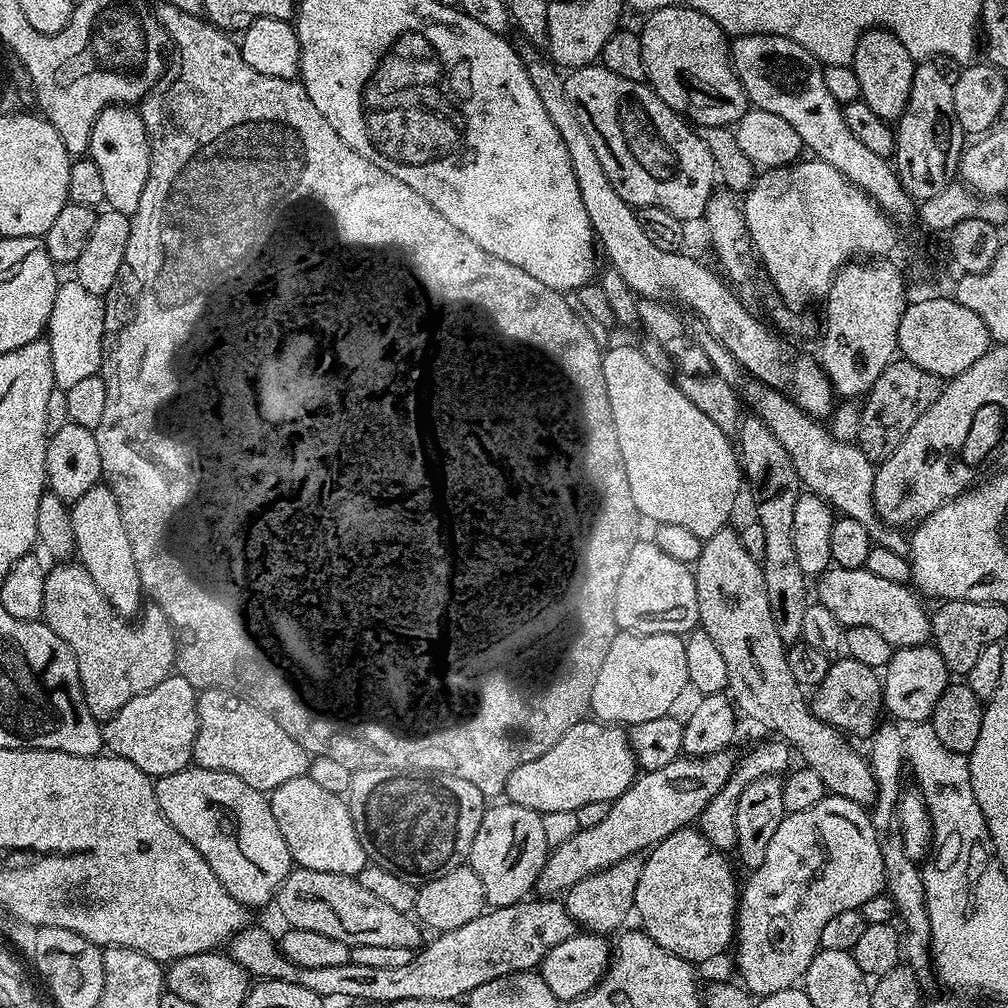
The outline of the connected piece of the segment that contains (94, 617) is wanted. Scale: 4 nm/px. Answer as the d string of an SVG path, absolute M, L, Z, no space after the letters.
M56 562L47 569L42 619L76 655L84 701L96 720L109 720L130 698L146 694L146 690L173 675L176 633L168 615L160 608L148 606L143 609L143 616L144 620L137 619L137 624L132 625L115 612L79 562Z

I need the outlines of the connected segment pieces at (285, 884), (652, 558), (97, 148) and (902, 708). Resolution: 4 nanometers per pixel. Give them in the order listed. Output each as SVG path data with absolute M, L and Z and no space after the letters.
M293 867L276 891L274 908L280 911L285 925L315 930L318 934L326 934L326 938L338 938L338 942L346 942L351 949L358 946L402 946L416 950L422 944L417 921L370 894L370 890L365 890L355 876Z
M641 539L630 550L626 558L626 566L622 566L622 574L618 578L618 590L614 590L614 618L617 629L642 634L687 634L699 625L698 590L696 577L689 565L670 558L651 539Z
M122 104L101 110L92 124L87 155L102 173L104 204L113 212L132 217L138 210L138 202L142 202L142 190L146 190L146 178L150 174L150 142L139 111Z
M931 643L919 644L918 646L906 646L905 648L897 648L895 651L893 651L890 662L882 670L882 683L884 685L884 708L886 709L887 715L889 712L889 714L892 715L889 717L895 718L900 722L905 722L904 720L908 720L907 723L909 725L913 725L927 721L929 717L931 717L932 711L938 703L938 698L941 697L942 692L946 690L950 683L950 673L948 667L946 666L946 662L942 658L942 654L935 648L935 646L933 646Z

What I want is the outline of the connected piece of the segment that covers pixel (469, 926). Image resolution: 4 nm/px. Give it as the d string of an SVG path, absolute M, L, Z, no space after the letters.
M525 898L518 904L486 910L478 918L466 922L466 926L458 926L458 930L439 933L432 938L436 940L430 941L429 944L427 941L406 966L398 966L391 970L379 966L358 966L351 962L342 966L300 968L284 955L275 935L272 937L266 929L255 926L243 928L238 934L234 934L226 945L226 955L234 962L238 962L238 966L245 968L249 977L294 982L306 986L306 990L314 990L314 994L325 998L345 996L348 1000L369 1000L372 1004L384 1004L384 1006L391 1006L399 1000L460 1000L478 986L482 986L482 982L494 982L494 978L502 978L506 974L515 972L533 971L548 951L558 946L558 942L566 942L566 938L577 935L578 925L570 918L570 914L559 899L532 899Z

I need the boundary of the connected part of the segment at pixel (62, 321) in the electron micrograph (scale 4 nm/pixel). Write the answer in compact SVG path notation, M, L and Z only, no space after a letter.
M75 278L69 279L69 284L61 283L56 290L54 310L50 310L46 338L50 342L50 358L54 358L54 382L56 387L67 389L77 382L97 375L104 364L106 337L104 335L104 305L101 297L90 294L90 290L80 285Z

